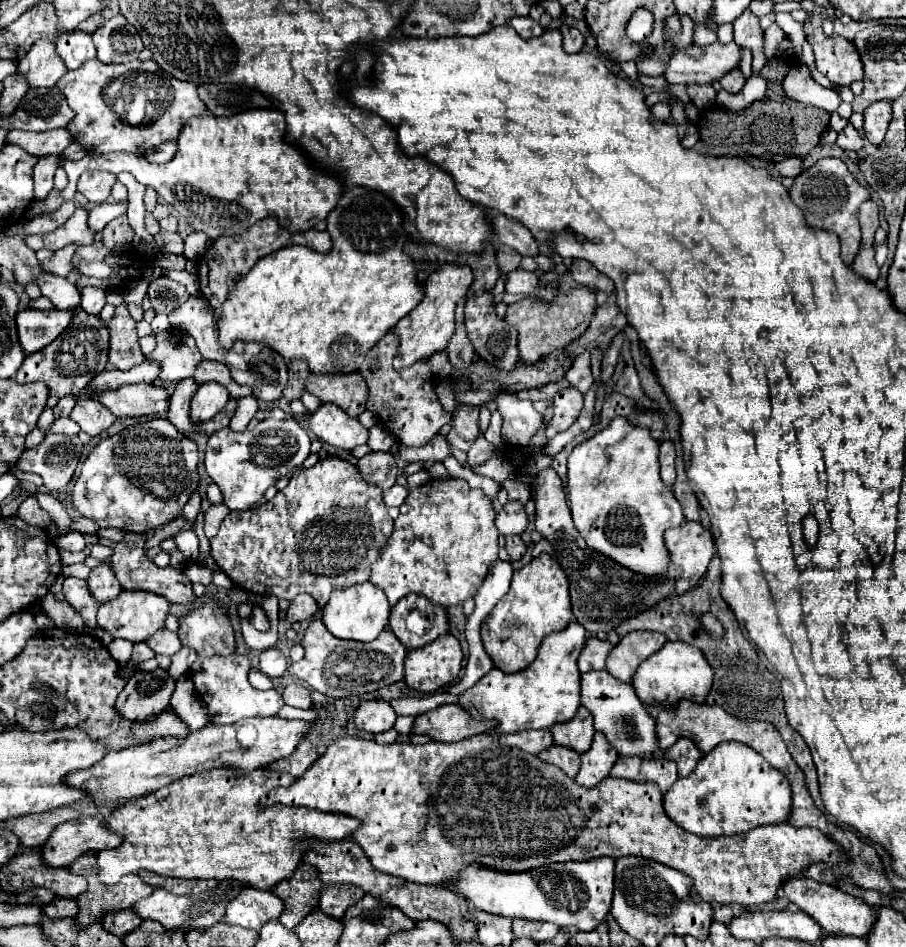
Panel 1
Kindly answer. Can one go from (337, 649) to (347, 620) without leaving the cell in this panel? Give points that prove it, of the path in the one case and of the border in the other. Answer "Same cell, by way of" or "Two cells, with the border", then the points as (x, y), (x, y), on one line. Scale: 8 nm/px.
Two cells, with the border (320, 616), (326, 628), (331, 632), (331, 635), (339, 639), (355, 640), (357, 643), (371, 642), (380, 635), (380, 632), (388, 628)

